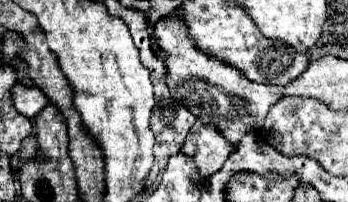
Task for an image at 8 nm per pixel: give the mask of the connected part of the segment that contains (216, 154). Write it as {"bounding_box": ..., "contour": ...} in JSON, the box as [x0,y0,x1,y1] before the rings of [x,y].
{"bounding_box":[181,120,233,178],"contour":[[[197,120],[181,152],[193,158],[199,176],[207,178],[223,166],[223,162],[233,152],[233,146],[229,146],[229,142],[225,142],[225,138],[221,138],[213,126],[201,126],[201,120]]]}

